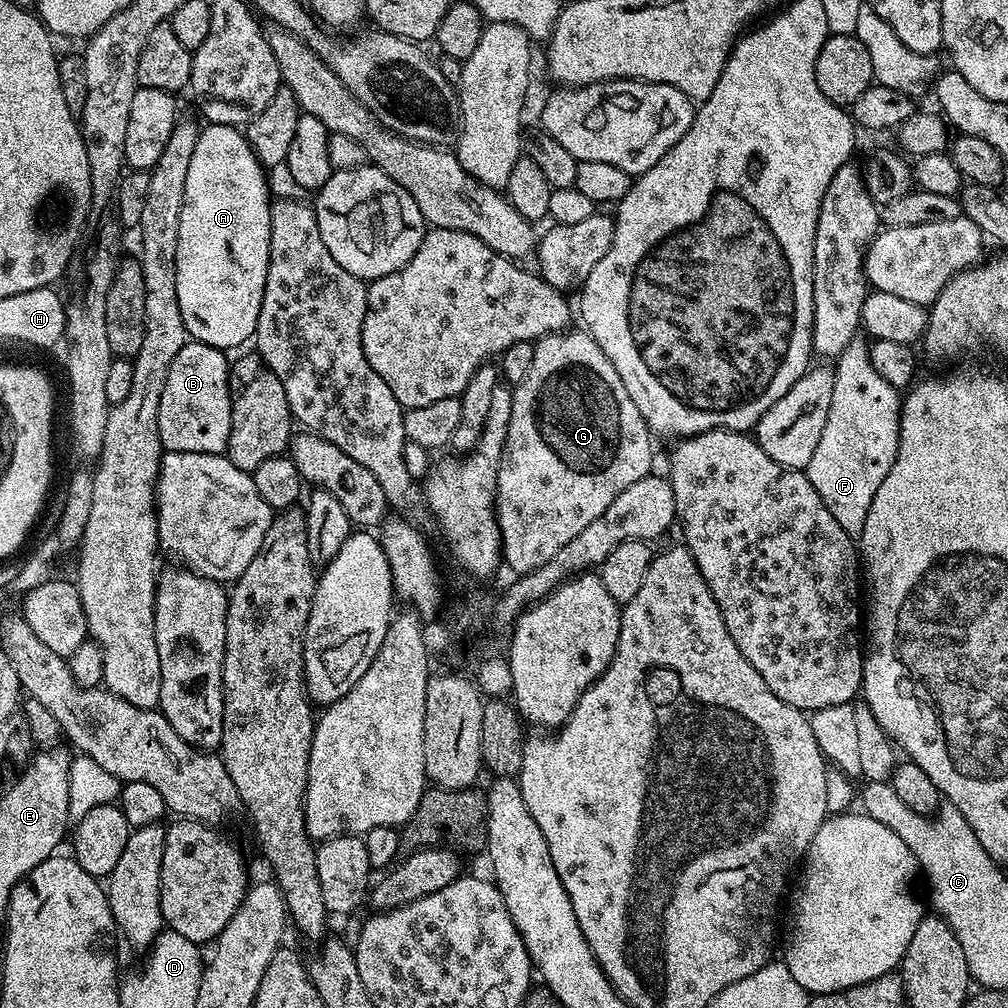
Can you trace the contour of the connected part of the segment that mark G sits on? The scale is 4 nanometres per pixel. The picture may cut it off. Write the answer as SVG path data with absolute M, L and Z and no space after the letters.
M584 330L572 331L553 332L535 341L534 358L530 362L530 374L526 374L526 378L521 384L515 385L512 393L514 411L510 413L510 430L506 434L504 457L500 460L498 482L496 483L496 521L500 527L502 560L506 568L508 564L512 574L533 572L538 570L538 566L546 566L546 562L550 562L550 558L554 558L554 554L558 554L558 550L562 550L562 546L566 546L566 542L570 542L570 538L578 538L578 534L582 534L582 530L586 530L586 526L590 526L590 522L594 522L594 518L598 518L598 514L602 514L602 510L606 510L606 506L610 506L610 502L614 502L614 498L618 498L618 494L622 494L622 490L626 490L626 486L634 486L634 482L649 475L650 458L654 451L654 444L652 444L654 437L648 431L642 414L638 414L638 406L634 406L630 394L626 394L626 386L622 386L622 378L618 378L618 370L614 370L610 358L606 358L606 354L602 354L602 350L594 342L594 338Z

